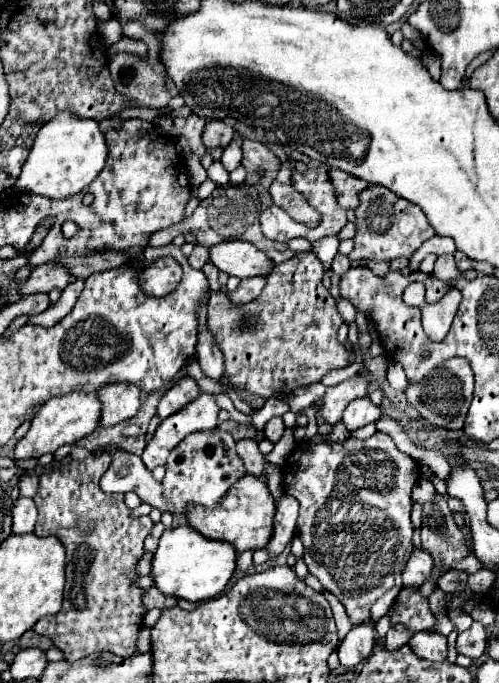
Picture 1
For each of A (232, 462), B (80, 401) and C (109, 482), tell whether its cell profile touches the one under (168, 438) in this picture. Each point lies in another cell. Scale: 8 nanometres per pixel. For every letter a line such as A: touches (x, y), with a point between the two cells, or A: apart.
A: touches (183, 439)
B: apart
C: touches (143, 464)

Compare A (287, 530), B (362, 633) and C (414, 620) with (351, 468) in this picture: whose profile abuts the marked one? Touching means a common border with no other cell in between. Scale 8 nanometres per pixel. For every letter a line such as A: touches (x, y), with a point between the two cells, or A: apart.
A: touches (299, 508)
B: touches (365, 620)
C: touches (397, 596)

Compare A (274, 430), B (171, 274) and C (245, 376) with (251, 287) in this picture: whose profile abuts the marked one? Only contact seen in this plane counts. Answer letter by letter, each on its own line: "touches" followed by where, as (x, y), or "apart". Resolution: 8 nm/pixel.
A: apart
B: apart
C: touches (252, 299)

